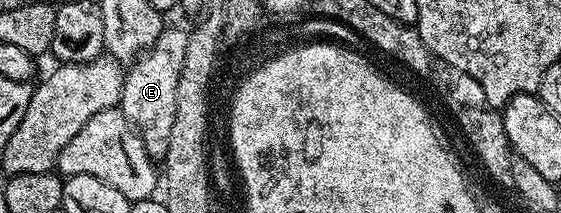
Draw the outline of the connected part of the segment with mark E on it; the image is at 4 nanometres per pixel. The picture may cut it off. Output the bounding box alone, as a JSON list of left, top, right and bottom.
[118,27,188,158]

